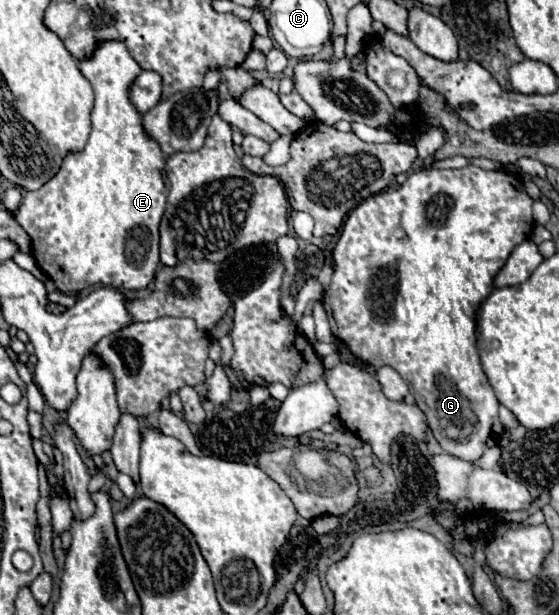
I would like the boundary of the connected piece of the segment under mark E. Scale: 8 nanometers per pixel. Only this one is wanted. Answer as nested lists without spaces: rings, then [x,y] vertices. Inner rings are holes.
[[[112,40],[112,42],[102,42],[94,56],[88,58],[88,60],[82,60],[80,62],[80,72],[88,78],[88,82],[92,84],[94,88],[94,94],[96,94],[96,102],[94,102],[94,110],[92,110],[92,134],[88,138],[88,144],[84,148],[84,152],[78,152],[78,154],[68,154],[64,158],[64,164],[60,168],[60,172],[50,180],[46,182],[40,190],[36,192],[24,192],[24,198],[22,198],[22,204],[20,208],[16,210],[16,222],[26,230],[26,234],[30,236],[32,240],[32,256],[38,264],[38,268],[56,284],[56,288],[66,294],[66,292],[80,292],[84,288],[90,288],[94,284],[102,284],[102,286],[108,286],[108,288],[118,288],[118,290],[128,290],[128,292],[134,292],[134,290],[144,290],[156,276],[158,272],[158,266],[160,266],[160,258],[158,258],[158,224],[160,224],[160,218],[164,214],[164,208],[166,208],[166,178],[164,178],[164,162],[166,162],[166,156],[162,154],[160,146],[144,132],[142,128],[142,116],[136,112],[136,108],[132,106],[130,102],[130,84],[136,80],[136,76],[142,72],[142,68],[136,64],[136,60],[128,54],[126,46],[118,40]]]

